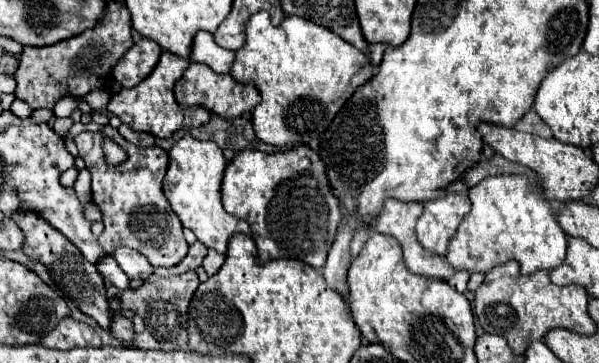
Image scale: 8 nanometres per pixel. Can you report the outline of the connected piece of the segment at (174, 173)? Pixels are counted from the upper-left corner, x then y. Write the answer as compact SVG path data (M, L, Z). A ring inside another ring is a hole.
M185 134L169 152L169 170L163 180L163 192L171 202L173 212L179 216L183 228L195 232L197 240L207 248L217 250L219 254L227 252L229 238L237 232L251 236L249 224L245 220L233 218L225 212L221 204L221 180L227 166L227 160L221 148L215 142L199 142L193 136Z

